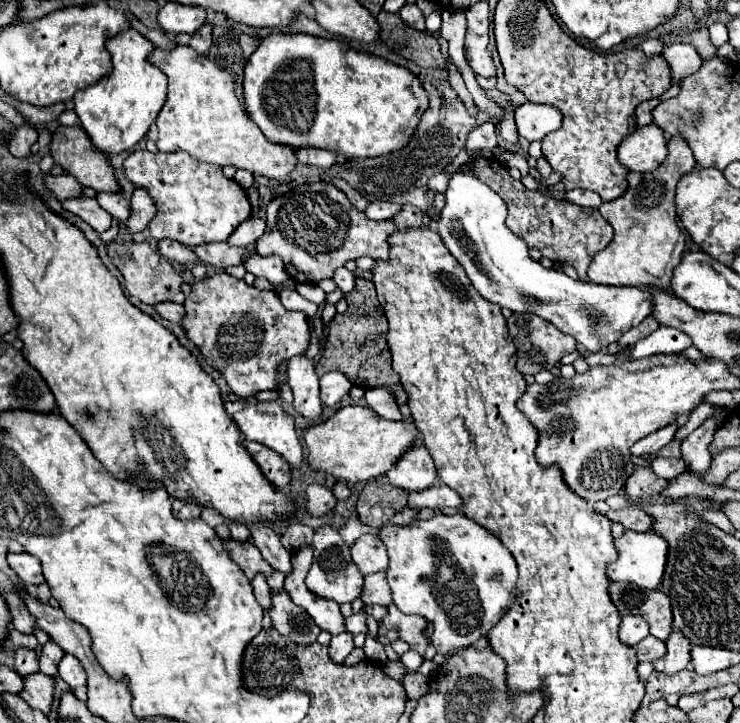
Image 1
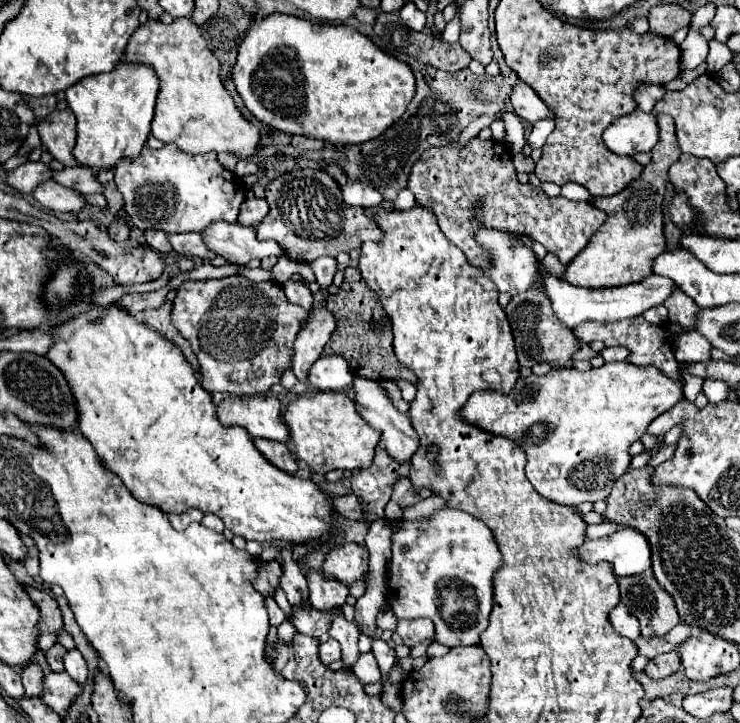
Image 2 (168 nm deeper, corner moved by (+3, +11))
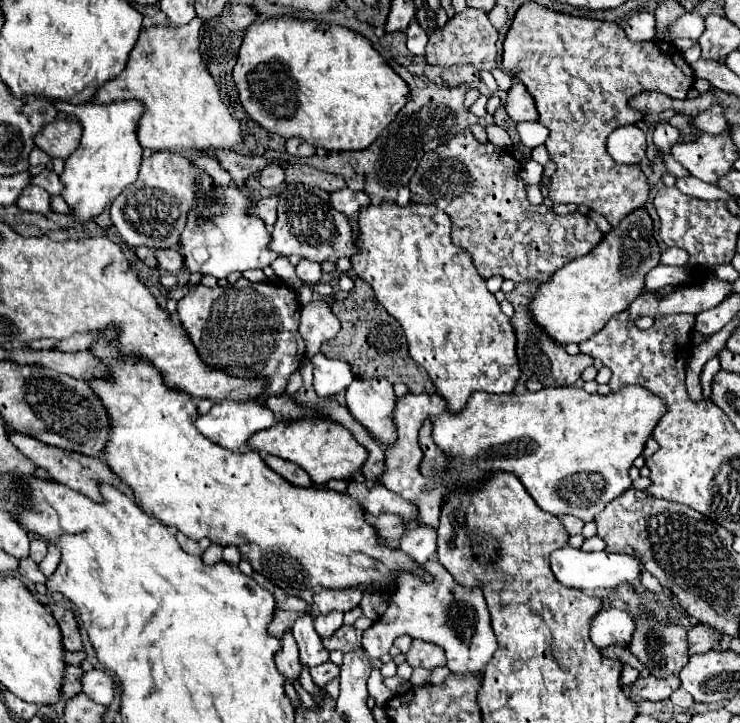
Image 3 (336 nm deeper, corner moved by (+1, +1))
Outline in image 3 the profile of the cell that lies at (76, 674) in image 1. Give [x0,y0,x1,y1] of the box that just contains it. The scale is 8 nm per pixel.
[81,669,113,705]

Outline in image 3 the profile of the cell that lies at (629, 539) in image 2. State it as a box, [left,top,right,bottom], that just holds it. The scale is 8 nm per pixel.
[551,547,641,591]

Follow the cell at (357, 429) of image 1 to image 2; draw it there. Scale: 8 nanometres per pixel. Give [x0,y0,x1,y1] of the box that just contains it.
[283,391,379,473]

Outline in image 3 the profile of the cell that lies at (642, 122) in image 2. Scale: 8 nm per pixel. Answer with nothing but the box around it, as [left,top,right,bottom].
[607,125,645,163]

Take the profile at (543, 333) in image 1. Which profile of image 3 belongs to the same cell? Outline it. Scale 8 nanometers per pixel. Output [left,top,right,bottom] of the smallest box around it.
[507,281,593,387]

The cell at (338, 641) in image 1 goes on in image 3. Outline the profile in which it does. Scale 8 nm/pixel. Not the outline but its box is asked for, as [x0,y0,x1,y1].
[311,661,339,687]

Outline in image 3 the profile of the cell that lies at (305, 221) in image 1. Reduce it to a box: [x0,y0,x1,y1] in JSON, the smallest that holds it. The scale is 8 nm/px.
[269,183,357,263]

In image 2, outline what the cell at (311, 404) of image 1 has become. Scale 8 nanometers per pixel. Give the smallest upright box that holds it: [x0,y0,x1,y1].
[291,307,335,379]

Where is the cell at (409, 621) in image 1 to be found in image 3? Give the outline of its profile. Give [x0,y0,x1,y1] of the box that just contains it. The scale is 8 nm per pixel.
[405,639,445,671]

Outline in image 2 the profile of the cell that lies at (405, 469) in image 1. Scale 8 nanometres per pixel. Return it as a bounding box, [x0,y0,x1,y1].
[353,377,419,463]

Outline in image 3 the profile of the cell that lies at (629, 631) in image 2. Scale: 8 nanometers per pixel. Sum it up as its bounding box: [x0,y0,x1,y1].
[591,607,635,647]

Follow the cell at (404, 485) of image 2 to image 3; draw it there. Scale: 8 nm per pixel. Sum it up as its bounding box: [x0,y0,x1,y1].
[347,479,417,523]

